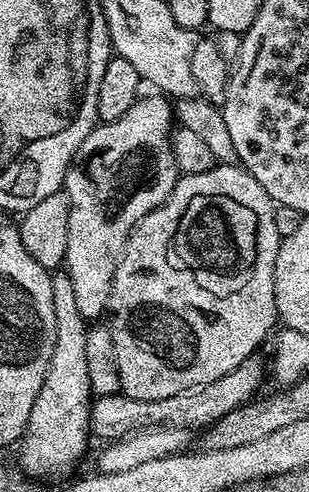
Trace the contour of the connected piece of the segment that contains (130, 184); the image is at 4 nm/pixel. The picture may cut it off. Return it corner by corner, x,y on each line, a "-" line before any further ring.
153,95
154,97
139,96
132,107
128,107
128,111
124,111
124,115
118,121
108,121
105,123
95,124
94,129
84,139
84,143
80,143
80,147
76,151
76,155
72,159
72,163
66,172
64,182
64,192
70,200
70,214
68,215
68,251
64,262
64,271
72,279
72,291
76,291
76,304
80,311
80,315
84,315
87,323
94,323
99,320
98,317
107,312
110,307
110,296
112,295
112,279
116,275
116,267
118,261
122,257
122,252
126,249
126,244
130,238
130,233
138,226
138,221
144,219
144,215
148,215
156,207
160,207
168,199
168,195
174,190
175,183
178,182
180,176
178,166
174,163
174,151
172,148
172,134
176,128
175,110
172,108
171,102
165,96

